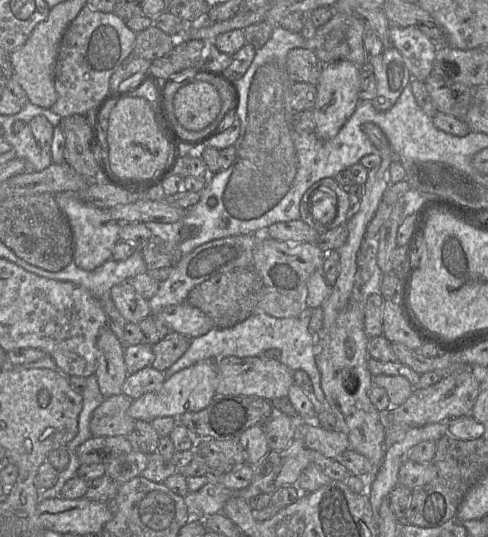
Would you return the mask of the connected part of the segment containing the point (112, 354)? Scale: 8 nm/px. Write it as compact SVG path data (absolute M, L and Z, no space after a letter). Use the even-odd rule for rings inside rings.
M105 326L97 338L98 365L95 377L104 397L122 393L122 386L128 376L124 359L125 344L111 329Z

